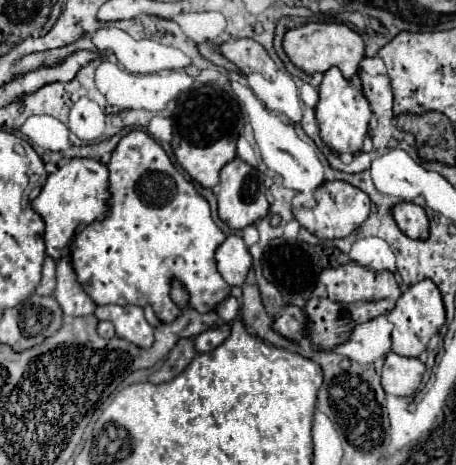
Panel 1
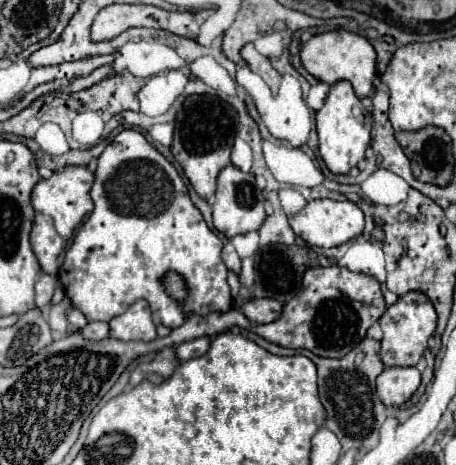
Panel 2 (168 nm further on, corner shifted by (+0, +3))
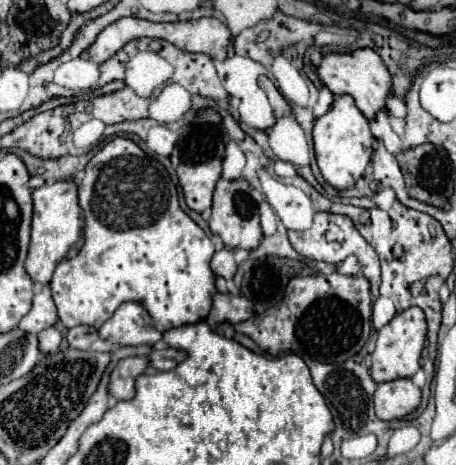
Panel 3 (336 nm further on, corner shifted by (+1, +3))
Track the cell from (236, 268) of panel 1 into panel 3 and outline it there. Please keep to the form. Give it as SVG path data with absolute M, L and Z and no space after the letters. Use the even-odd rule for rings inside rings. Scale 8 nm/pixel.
M220 249L218 253L214 253L210 267L214 271L216 277L224 277L224 279L232 279L236 273L236 263L234 263L234 253L230 249Z

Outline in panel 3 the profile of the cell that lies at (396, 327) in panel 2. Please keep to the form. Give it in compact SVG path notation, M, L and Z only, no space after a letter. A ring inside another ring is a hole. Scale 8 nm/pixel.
M410 307L398 313L388 325L378 331L376 347L372 351L370 375L376 383L386 383L394 379L410 379L420 369L420 355L426 341L426 317L422 309Z

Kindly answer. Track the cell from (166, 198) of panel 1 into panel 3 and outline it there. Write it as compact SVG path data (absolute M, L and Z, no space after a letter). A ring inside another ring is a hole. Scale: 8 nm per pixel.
M116 137L112 139L110 143L106 143L92 159L90 159L90 165L86 165L84 169L84 179L82 183L78 185L78 203L84 211L84 221L86 221L86 227L84 227L84 245L80 249L80 253L72 259L64 259L56 271L54 271L54 277L50 281L50 287L52 287L52 297L54 297L54 303L58 307L58 317L60 321L64 323L64 327L76 327L76 325L90 325L94 329L98 329L104 321L108 321L112 317L112 313L126 301L138 301L152 317L154 321L154 327L158 331L168 331L172 327L180 327L180 325L186 325L186 323L198 323L202 319L206 319L206 315L210 313L210 307L212 307L212 297L216 295L216 287L214 287L214 273L210 269L210 259L214 255L214 245L212 241L208 239L208 235L180 209L178 205L178 193L176 193L176 187L168 175L168 171L164 169L164 165L146 155L134 141L126 139L126 137Z

